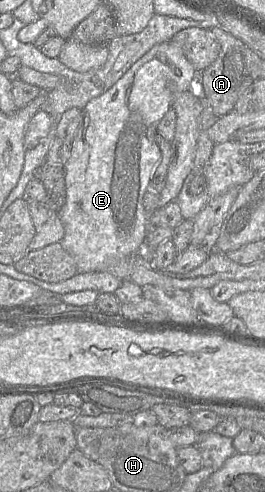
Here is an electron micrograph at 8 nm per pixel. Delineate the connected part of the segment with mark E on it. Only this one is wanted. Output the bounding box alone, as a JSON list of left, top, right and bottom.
[58,40,198,272]

